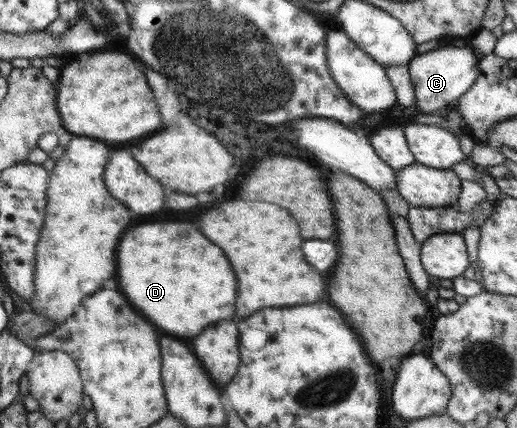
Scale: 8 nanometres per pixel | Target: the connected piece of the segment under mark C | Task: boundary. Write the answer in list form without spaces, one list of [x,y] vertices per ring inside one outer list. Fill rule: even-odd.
[[[469,45],[464,47],[445,46],[412,56],[407,61],[409,78],[413,89],[413,105],[426,117],[435,117],[437,113],[448,109],[448,103],[454,103],[472,85],[477,74],[477,59]]]

